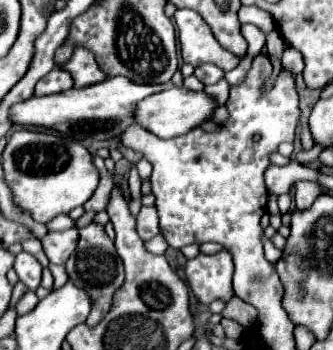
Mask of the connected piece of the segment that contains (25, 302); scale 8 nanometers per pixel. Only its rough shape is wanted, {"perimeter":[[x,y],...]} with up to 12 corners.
{"perimeter":[[26,291],[16,303],[16,315],[30,313],[38,303],[34,291]]}

